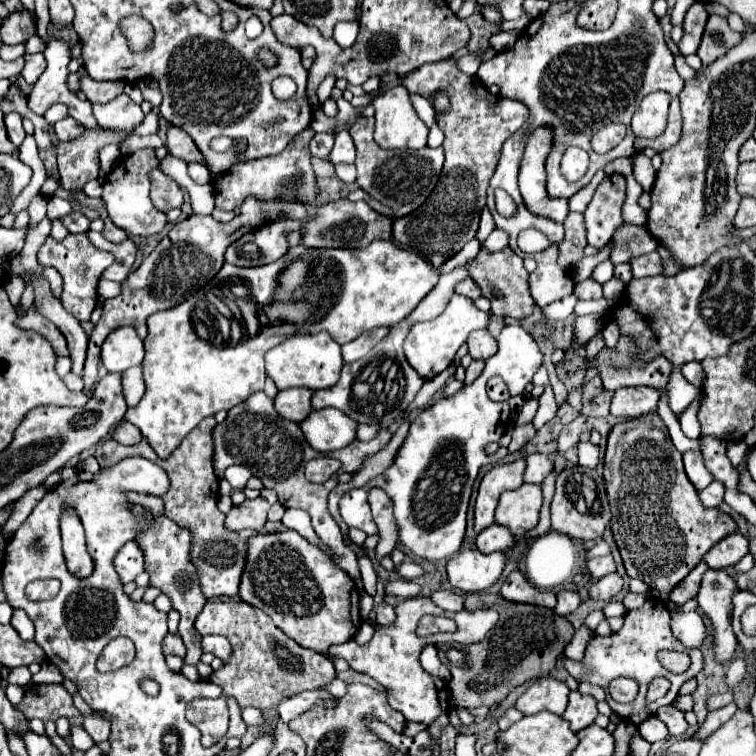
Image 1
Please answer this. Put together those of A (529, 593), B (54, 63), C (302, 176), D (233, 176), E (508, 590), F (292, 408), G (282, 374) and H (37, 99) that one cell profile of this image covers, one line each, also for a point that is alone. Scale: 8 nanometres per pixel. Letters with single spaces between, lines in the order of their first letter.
A E
B H
C D
F
G

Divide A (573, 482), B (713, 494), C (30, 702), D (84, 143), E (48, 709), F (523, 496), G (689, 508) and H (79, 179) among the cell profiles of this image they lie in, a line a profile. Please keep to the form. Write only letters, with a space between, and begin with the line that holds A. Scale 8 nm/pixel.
A
B
C E
D H
F
G

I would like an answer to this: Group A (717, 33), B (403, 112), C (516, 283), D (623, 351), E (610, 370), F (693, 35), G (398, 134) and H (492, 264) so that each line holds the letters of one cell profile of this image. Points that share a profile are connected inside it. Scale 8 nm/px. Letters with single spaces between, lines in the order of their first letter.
A
B G
C H
D E
F

